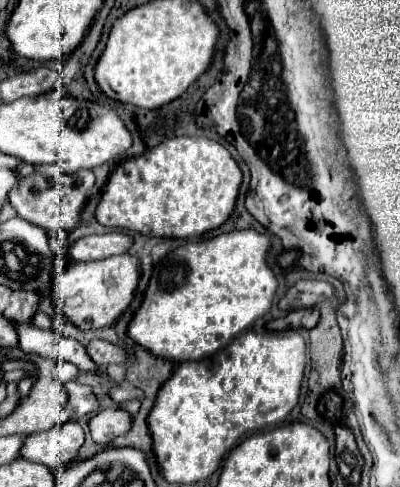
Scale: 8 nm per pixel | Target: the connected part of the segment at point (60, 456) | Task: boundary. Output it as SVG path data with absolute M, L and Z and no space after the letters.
M68 420L60 426L54 426L52 430L46 430L46 432L38 432L38 434L28 434L22 442L22 448L20 448L20 456L26 458L26 460L32 460L32 462L40 462L40 464L46 464L48 468L56 468L56 466L64 466L64 464L70 464L80 446L84 444L84 430L82 426L76 422L76 420Z

